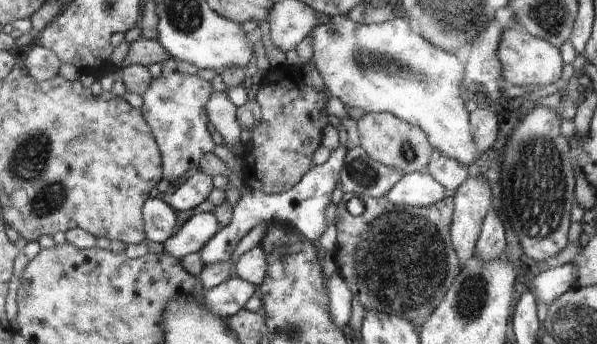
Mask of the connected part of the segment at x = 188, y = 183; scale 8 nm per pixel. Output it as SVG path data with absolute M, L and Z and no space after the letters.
M197 169L195 174L191 175L177 191L167 198L167 202L177 213L189 211L189 209L195 209L199 203L203 203L212 191L211 177Z

